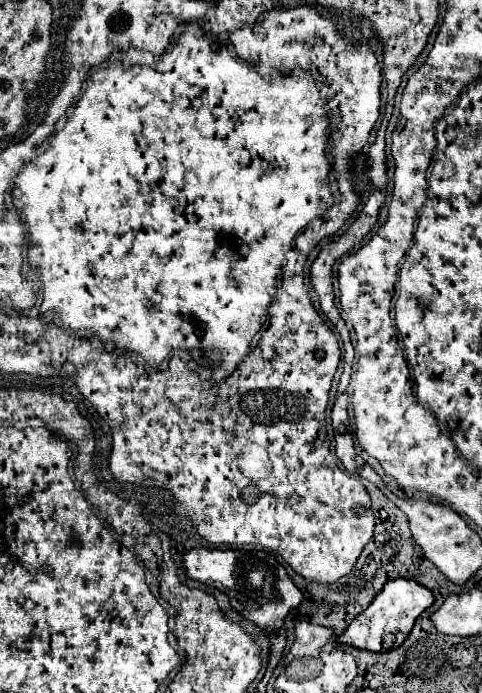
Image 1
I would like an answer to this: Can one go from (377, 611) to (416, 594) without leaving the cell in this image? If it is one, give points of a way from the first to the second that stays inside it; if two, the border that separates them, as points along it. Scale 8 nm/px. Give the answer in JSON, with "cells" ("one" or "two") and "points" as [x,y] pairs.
{"cells":"one","points":[[380,602],[411,588]]}

